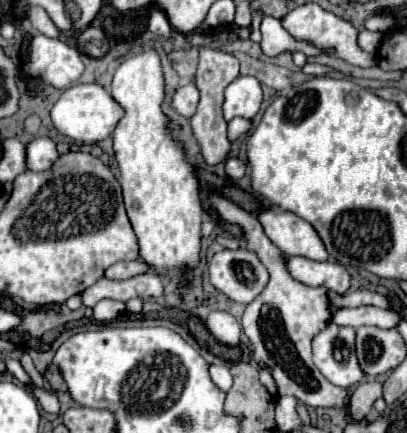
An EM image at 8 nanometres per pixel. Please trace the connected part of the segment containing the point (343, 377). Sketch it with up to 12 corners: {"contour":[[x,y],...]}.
{"contour":[[331,321],[313,337],[313,363],[345,389],[363,379],[355,329]]}

